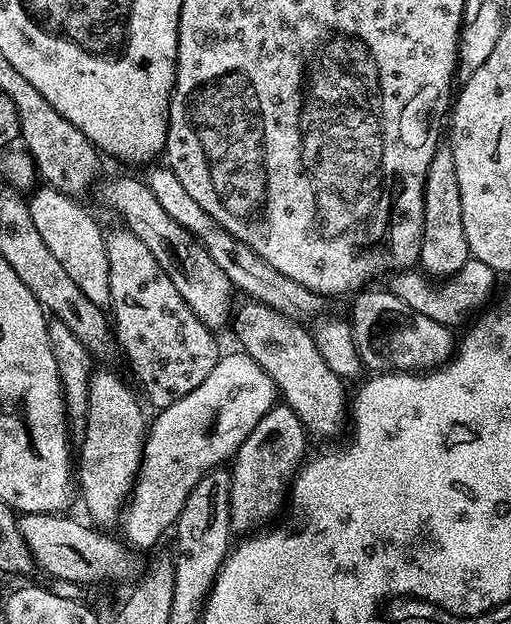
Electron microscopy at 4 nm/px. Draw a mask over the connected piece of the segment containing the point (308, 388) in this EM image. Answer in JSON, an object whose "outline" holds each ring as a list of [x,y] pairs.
{"outline":[[[247,300],[244,303],[233,314],[233,327],[235,326],[235,334],[240,342],[238,345],[242,351],[261,365],[273,379],[284,405],[292,408],[292,411],[299,416],[305,426],[306,433],[312,439],[314,437],[317,440],[327,440],[335,437],[342,430],[344,424],[346,427],[349,416],[349,396],[348,393],[345,394],[344,379],[338,377],[325,363],[316,348],[312,333],[308,329],[305,330],[304,325],[288,319],[261,302]]]}

